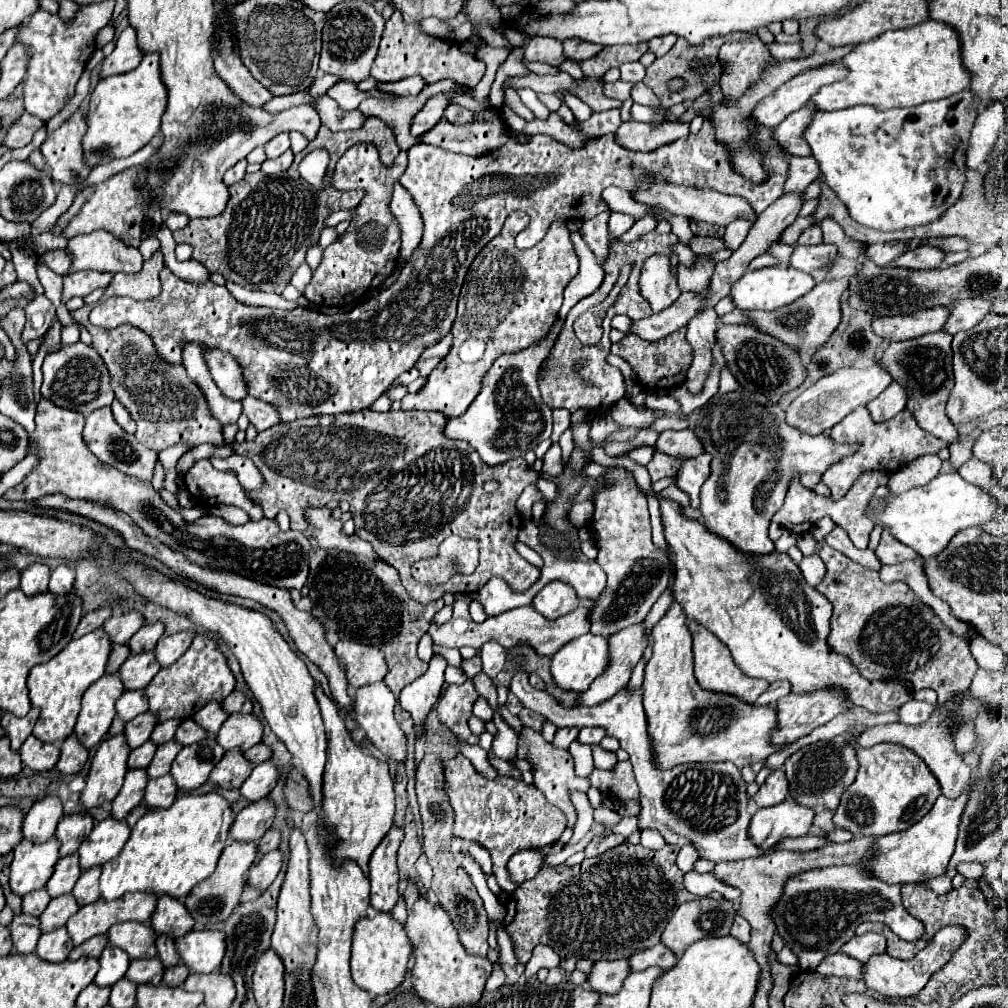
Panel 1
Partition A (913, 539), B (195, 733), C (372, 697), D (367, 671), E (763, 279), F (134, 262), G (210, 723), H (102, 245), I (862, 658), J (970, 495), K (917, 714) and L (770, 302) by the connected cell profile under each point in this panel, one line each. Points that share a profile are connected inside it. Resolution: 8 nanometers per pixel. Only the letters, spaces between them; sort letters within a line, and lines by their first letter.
A J
B
C
D
E L
F H
G
I
K

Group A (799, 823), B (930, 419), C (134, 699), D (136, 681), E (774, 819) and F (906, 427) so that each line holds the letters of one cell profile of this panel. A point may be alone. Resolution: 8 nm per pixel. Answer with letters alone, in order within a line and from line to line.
A E
B
C
D
F

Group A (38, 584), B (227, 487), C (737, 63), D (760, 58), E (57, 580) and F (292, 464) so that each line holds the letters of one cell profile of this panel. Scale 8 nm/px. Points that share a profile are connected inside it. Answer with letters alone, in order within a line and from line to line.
A
B
C D
E
F

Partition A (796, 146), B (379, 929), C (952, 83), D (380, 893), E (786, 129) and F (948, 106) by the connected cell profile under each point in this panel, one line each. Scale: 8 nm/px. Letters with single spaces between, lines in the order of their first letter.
A E
B
C
D
F

